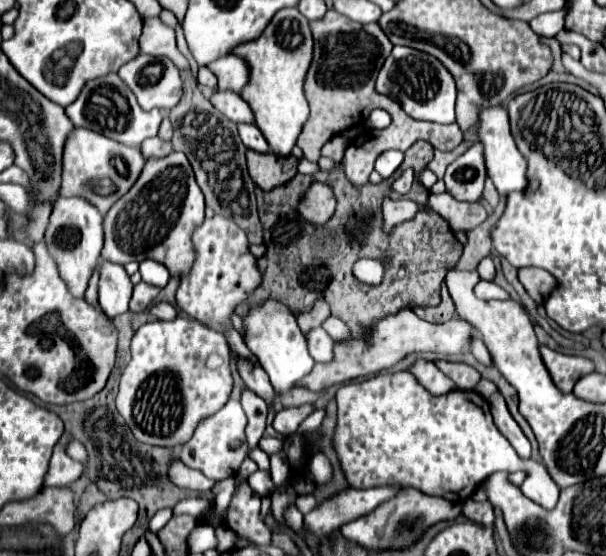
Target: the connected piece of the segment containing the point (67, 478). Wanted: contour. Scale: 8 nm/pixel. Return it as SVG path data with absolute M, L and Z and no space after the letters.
M66 431L60 441L54 447L52 459L50 459L50 469L48 475L44 479L46 487L60 487L60 485L72 485L82 473L84 473L84 465L80 461L74 461L68 453L66 447L72 441L70 433Z

